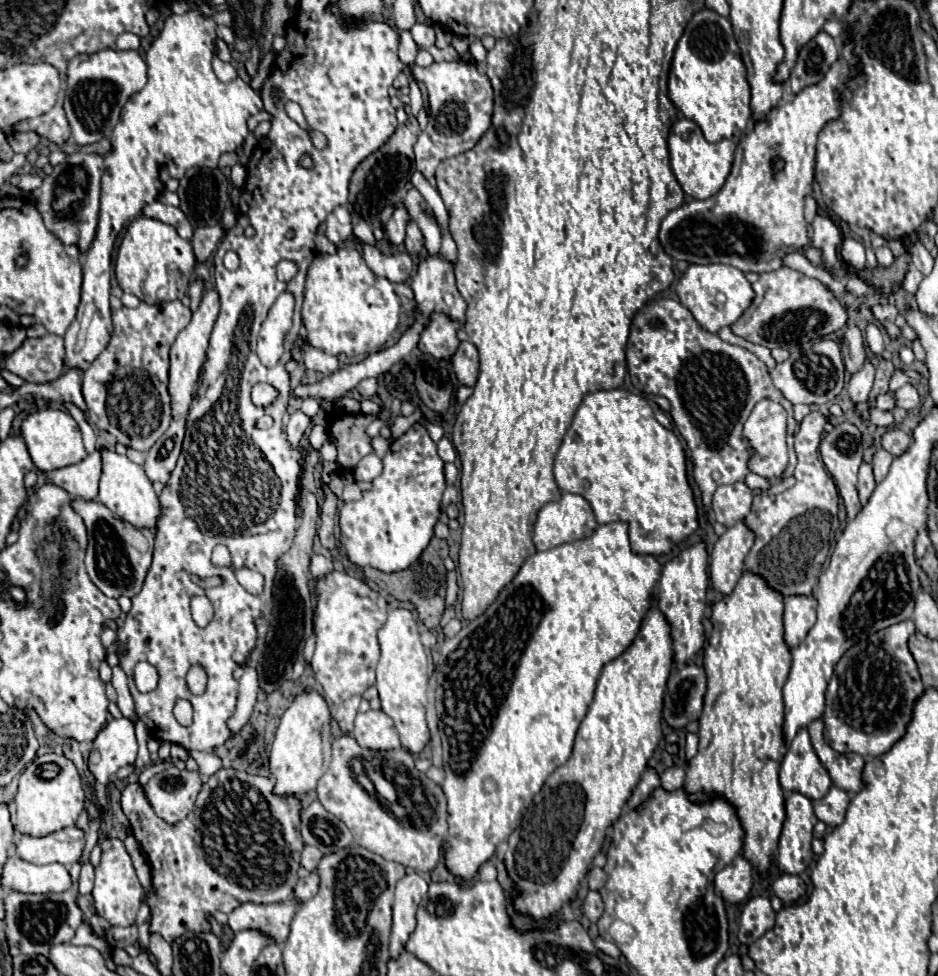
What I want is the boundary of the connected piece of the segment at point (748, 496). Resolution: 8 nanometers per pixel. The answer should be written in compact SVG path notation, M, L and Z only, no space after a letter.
M744 482L718 486L712 498L714 520L726 528L734 526L738 520L746 518L752 506L752 490Z

